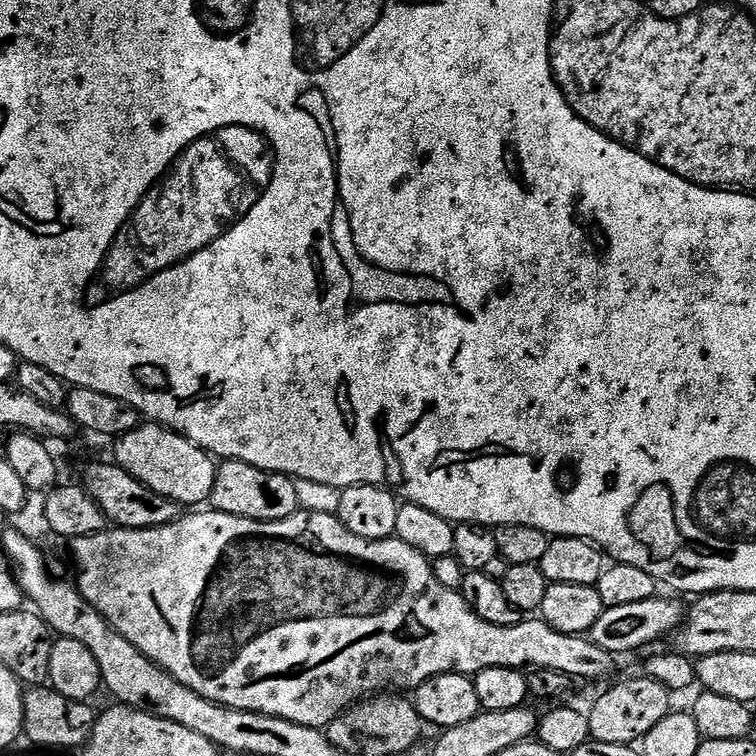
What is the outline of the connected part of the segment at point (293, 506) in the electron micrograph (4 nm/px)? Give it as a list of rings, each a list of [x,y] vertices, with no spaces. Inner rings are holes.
[[[224,460],[216,469],[216,485],[211,507],[218,512],[234,514],[251,520],[281,520],[300,508],[296,480],[283,472],[267,472],[255,464],[241,460]]]

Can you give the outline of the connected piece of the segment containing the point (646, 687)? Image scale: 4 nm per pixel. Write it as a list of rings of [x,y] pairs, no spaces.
[[[643,674],[637,676],[637,680],[624,680],[621,684],[606,689],[593,702],[592,709],[587,709],[590,737],[595,743],[635,745],[637,742],[643,741],[644,736],[650,734],[650,730],[654,730],[654,726],[658,726],[658,722],[662,722],[662,718],[666,718],[673,711],[672,700],[674,700],[674,696],[668,691],[666,685],[658,683],[657,680],[649,680]]]

